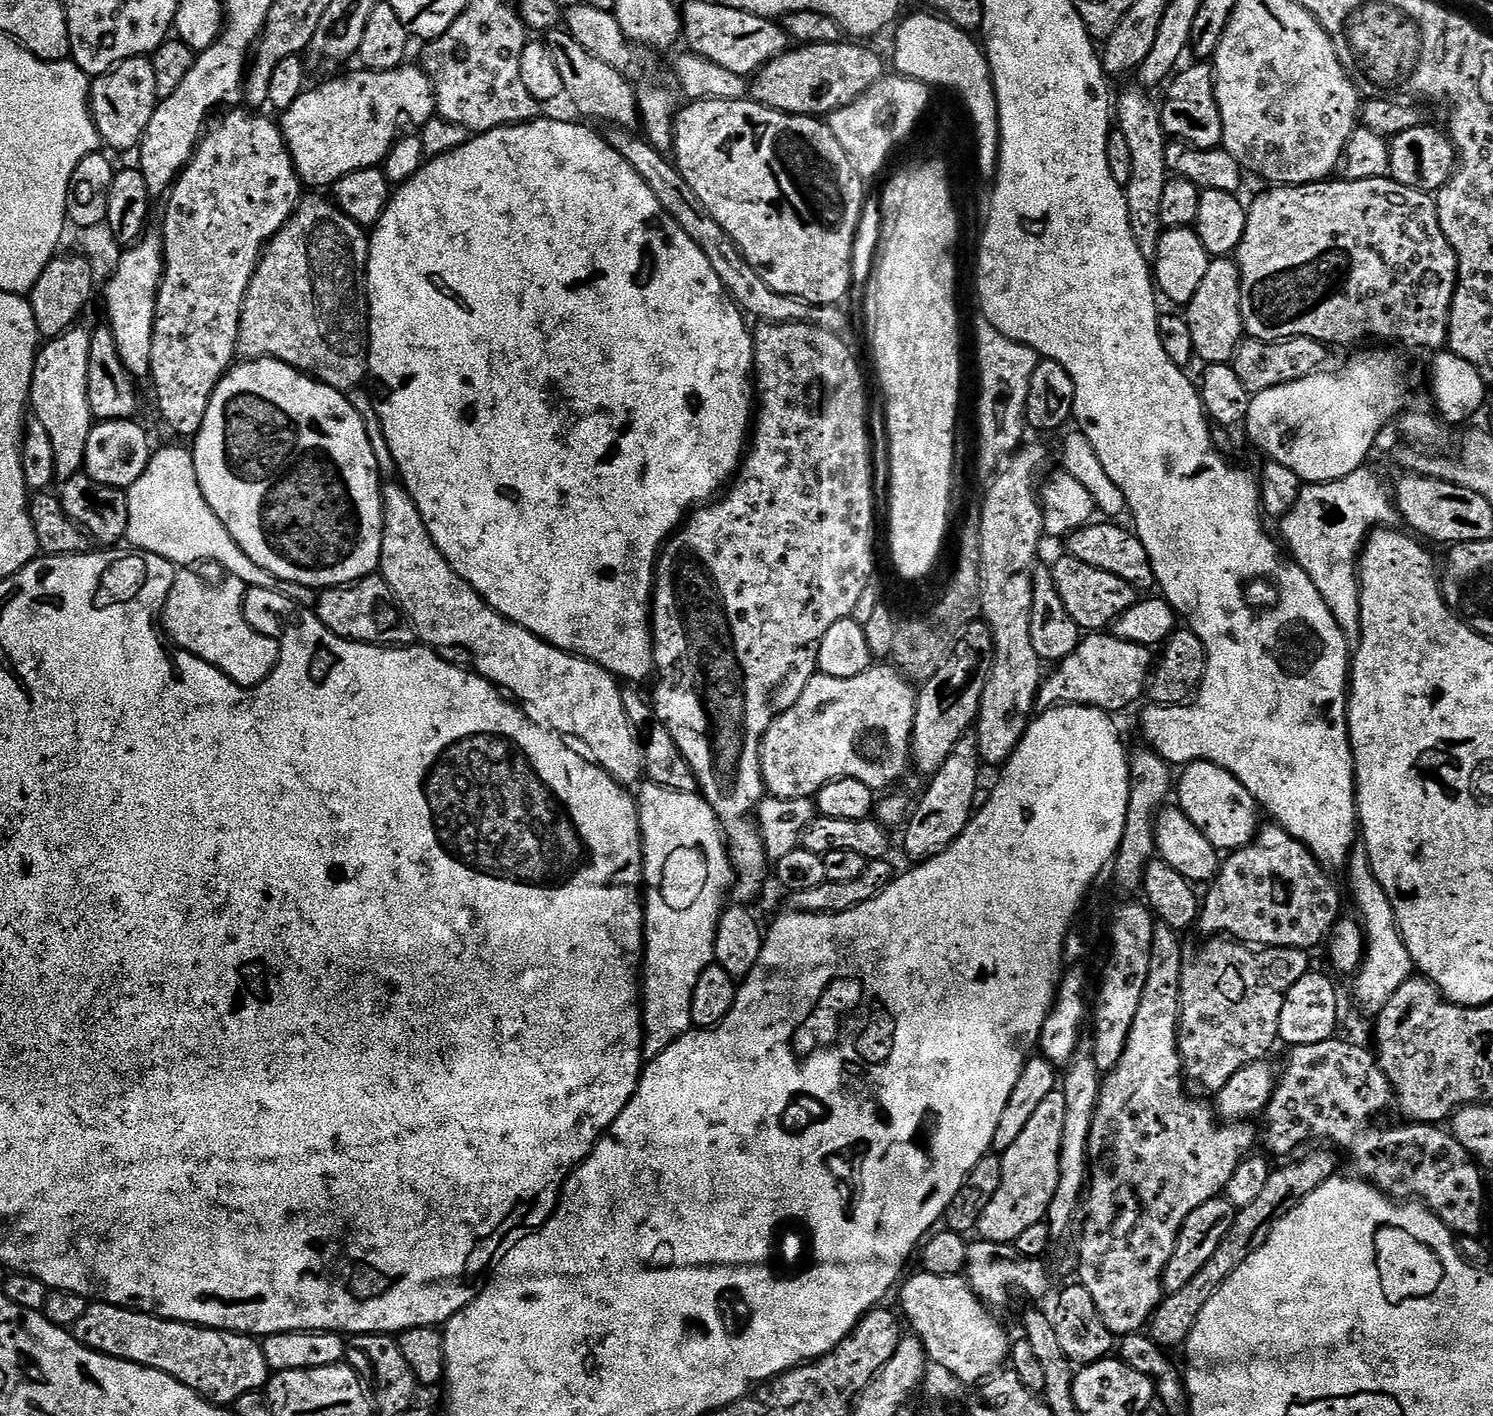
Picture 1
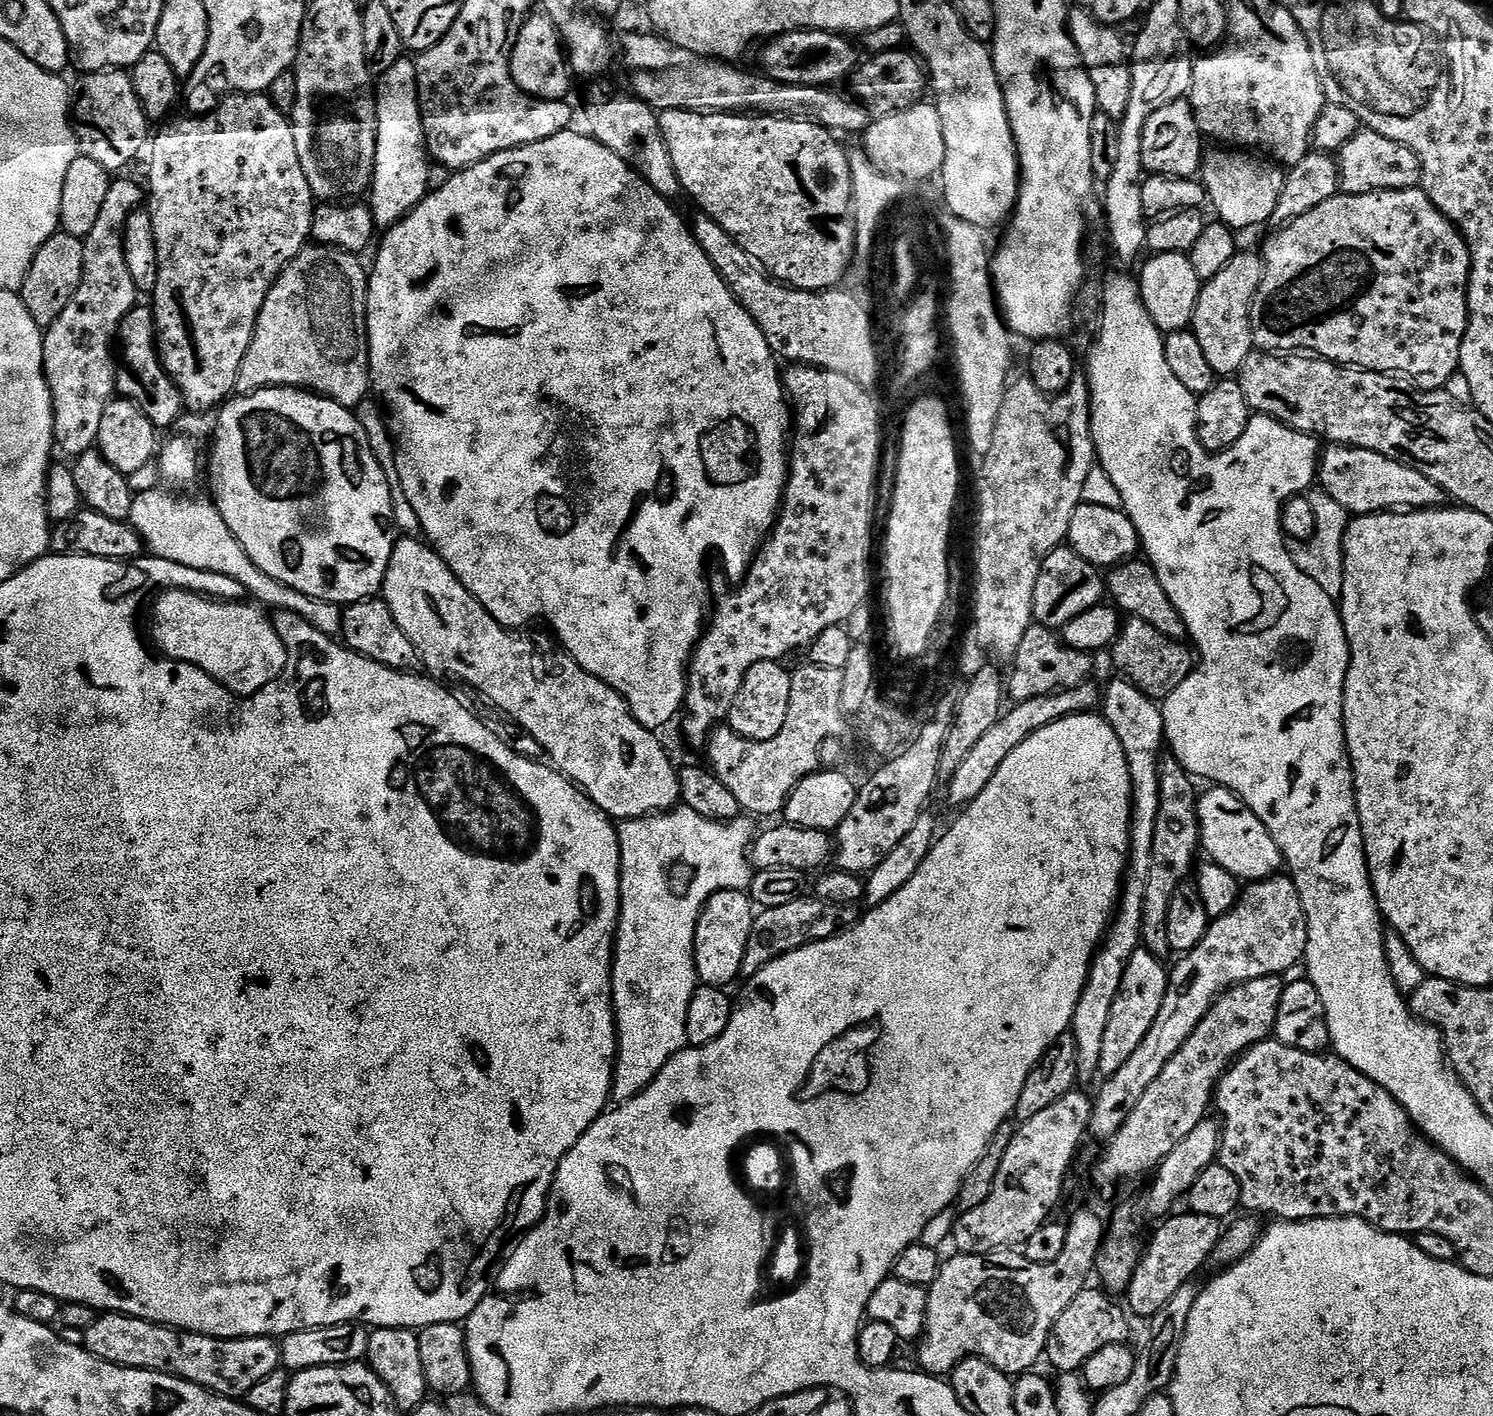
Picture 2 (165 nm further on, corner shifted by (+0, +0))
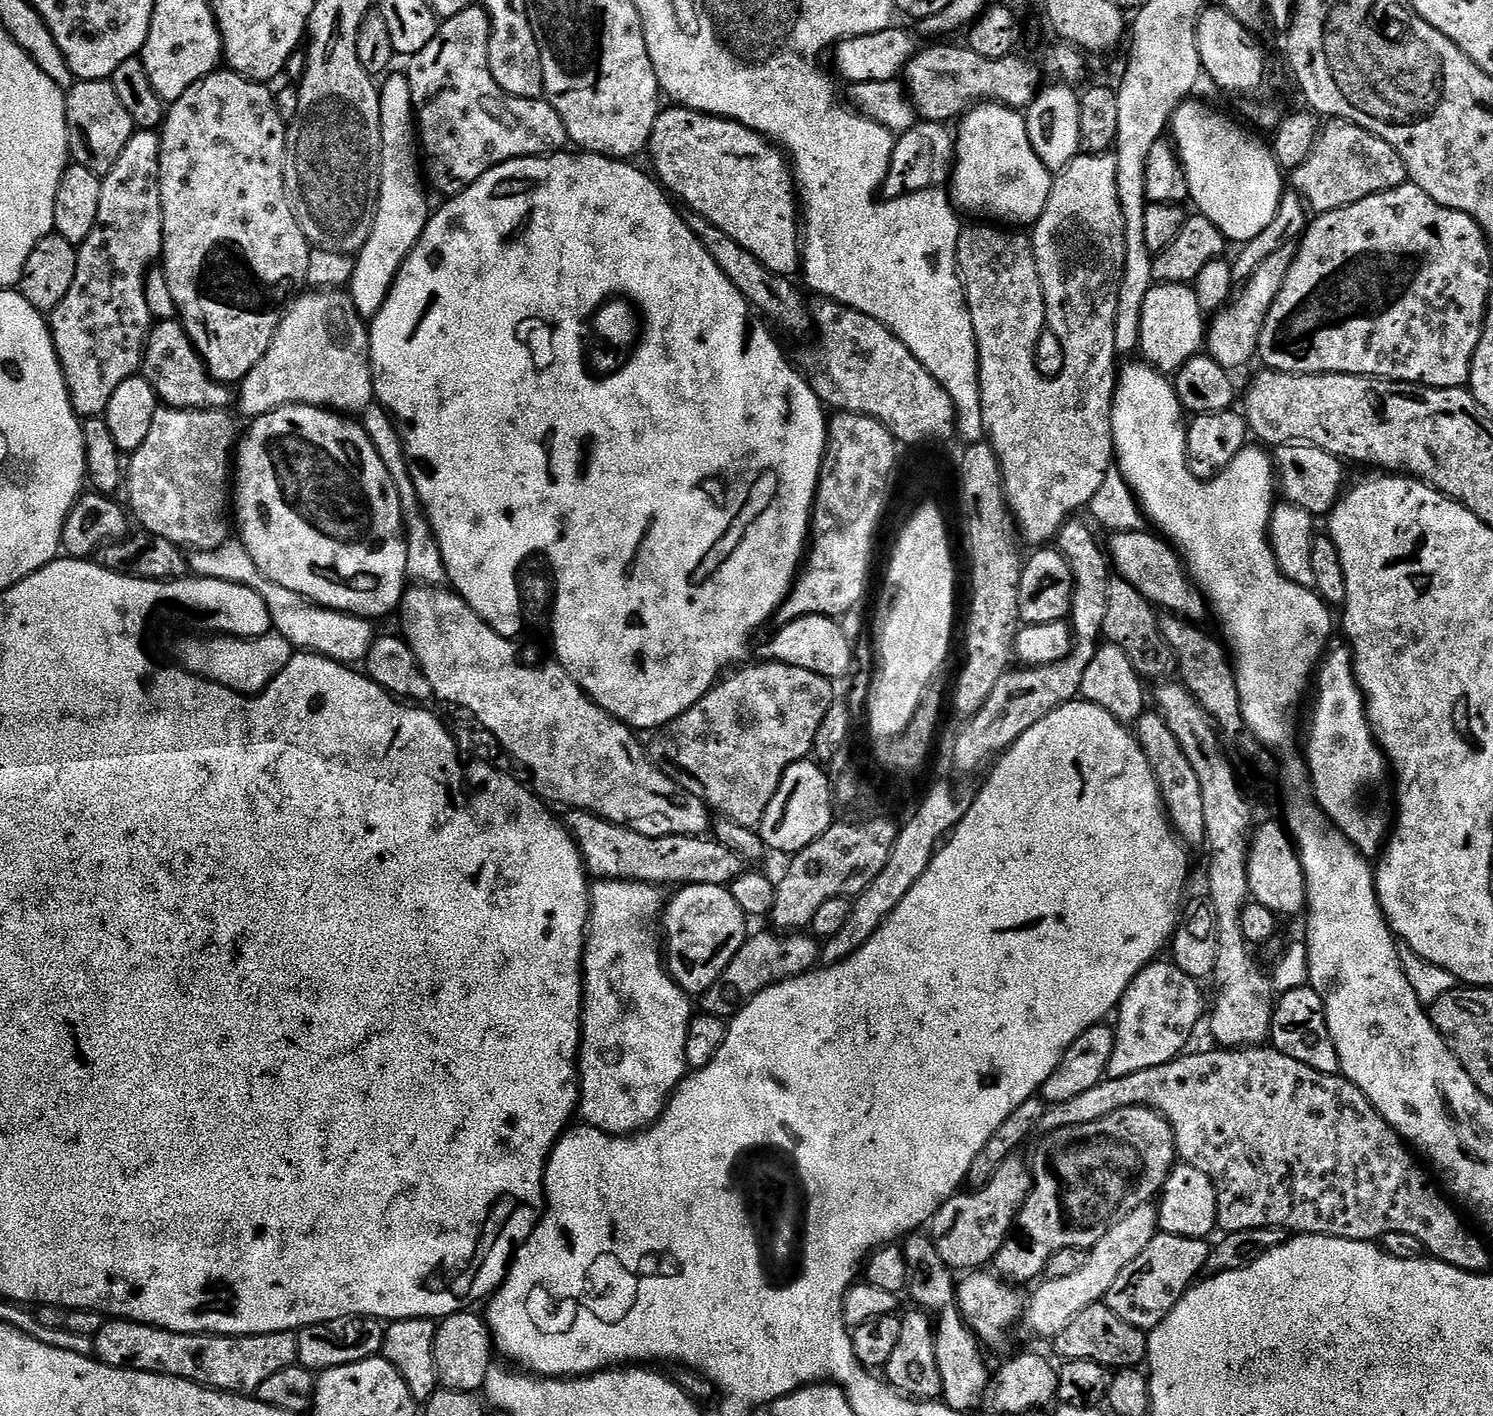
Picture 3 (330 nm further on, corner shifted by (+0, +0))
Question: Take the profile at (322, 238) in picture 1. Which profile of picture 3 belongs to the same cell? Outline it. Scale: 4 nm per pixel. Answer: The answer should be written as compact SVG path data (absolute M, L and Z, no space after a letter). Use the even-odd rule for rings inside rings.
M308 290L300 295L287 305L278 330L258 366L254 366L254 370L250 370L238 385L238 408L240 404L245 421L257 420L287 404L309 404L311 408L331 410L337 414L360 414L374 402L372 356L368 352L369 329L352 305L351 295L344 290Z

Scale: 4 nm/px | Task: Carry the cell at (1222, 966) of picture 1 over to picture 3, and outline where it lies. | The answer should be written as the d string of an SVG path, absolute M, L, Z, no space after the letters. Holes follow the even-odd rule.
M1123 1108L1114 1114L1106 1114L1106 1118L1098 1122L1059 1128L1041 1137L1040 1141L1035 1141L1036 1149L1030 1159L1032 1186L1028 1197L1016 1215L1014 1231L994 1259L995 1271L1009 1282L1035 1281L1043 1277L1050 1258L1054 1258L1058 1250L1093 1248L1114 1222L1140 1204L1149 1203L1159 1193L1178 1160L1172 1127L1152 1108Z

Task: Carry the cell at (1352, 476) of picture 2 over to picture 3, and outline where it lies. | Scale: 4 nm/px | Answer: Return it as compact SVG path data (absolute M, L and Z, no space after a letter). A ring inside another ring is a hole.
M1282 444L1275 449L1274 467L1276 470L1276 478L1278 481L1279 491L1282 493L1283 499L1289 504L1298 506L1302 510L1309 512L1314 518L1324 518L1331 513L1336 507L1337 500L1340 499L1345 491L1344 484L1344 468L1339 456L1332 456L1324 448L1315 448L1312 444Z

